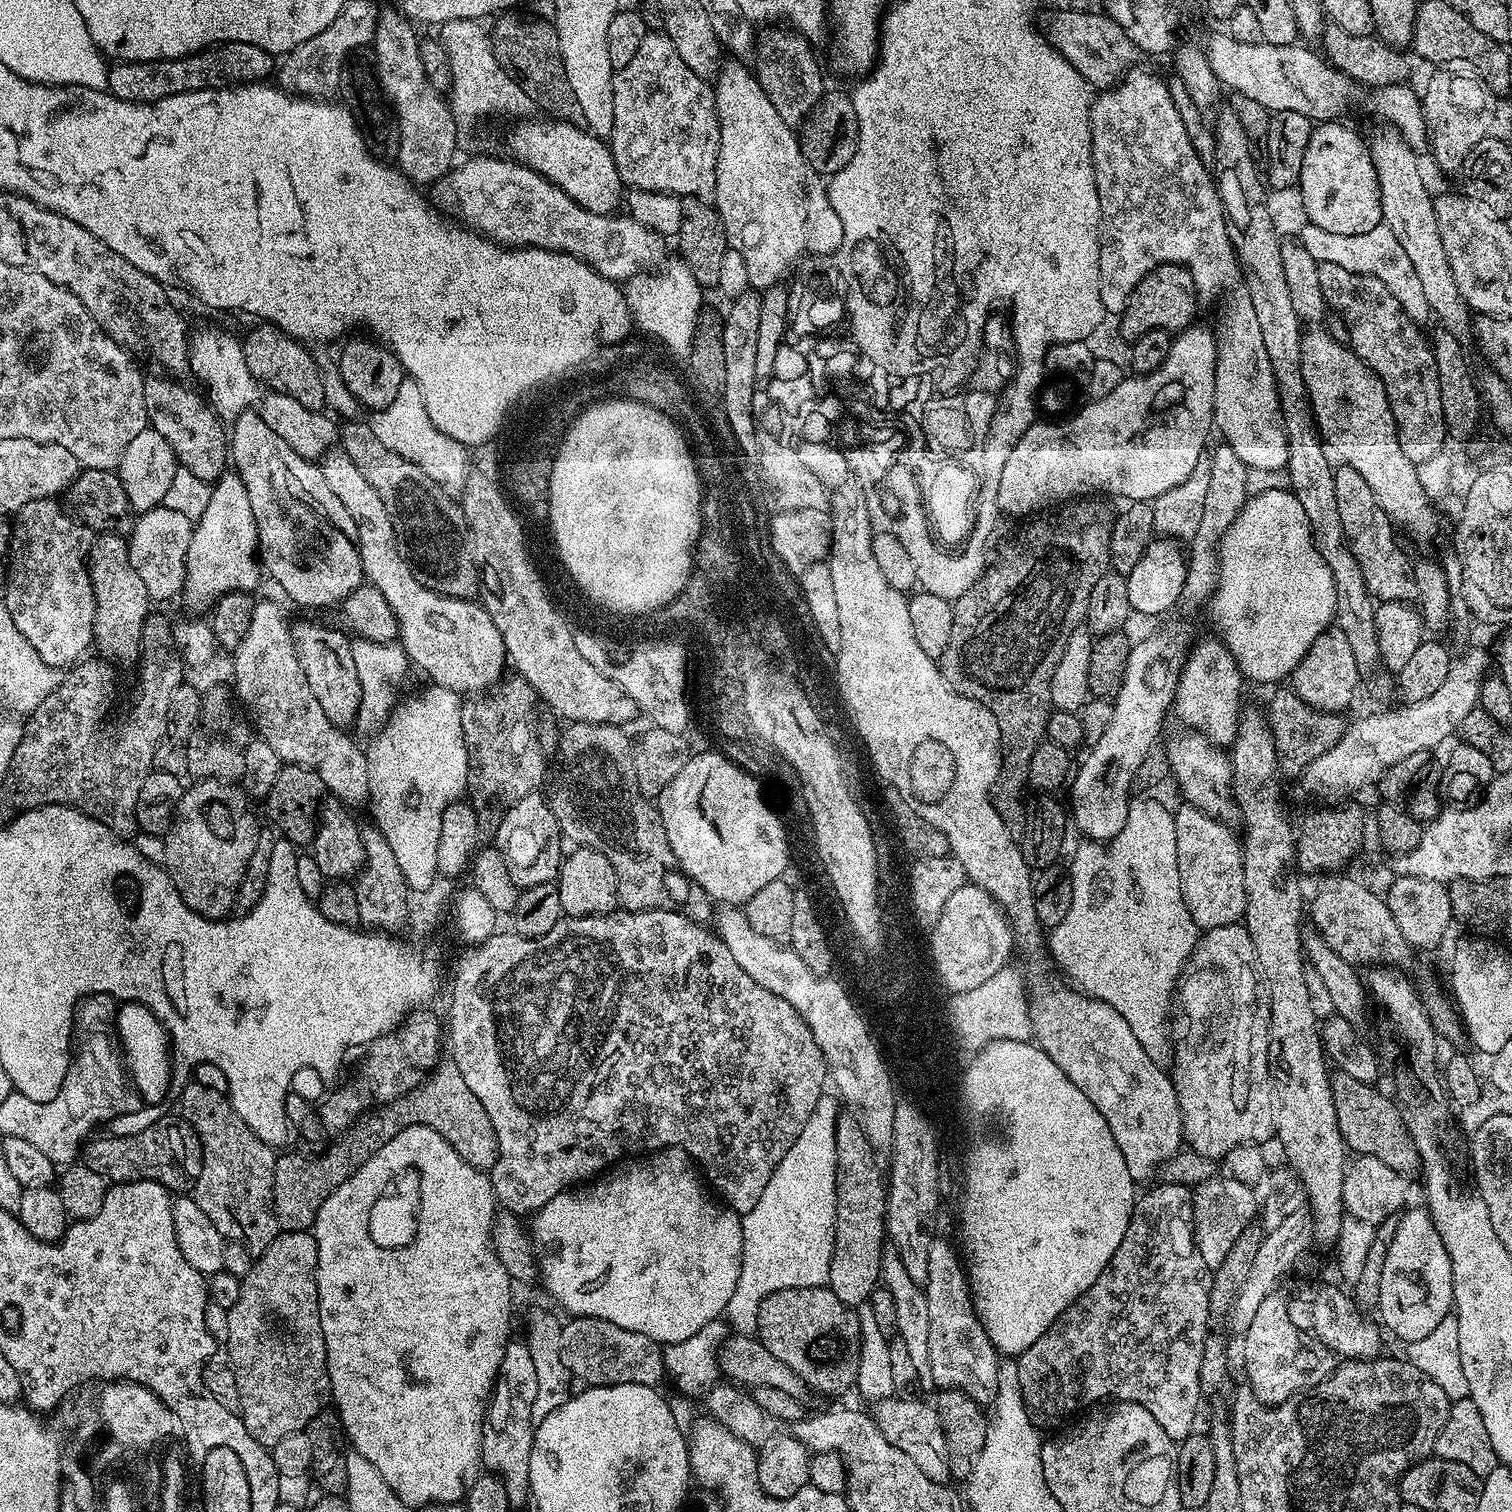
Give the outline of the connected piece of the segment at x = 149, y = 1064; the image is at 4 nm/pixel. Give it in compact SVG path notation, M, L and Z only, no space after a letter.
M125 1001L117 1009L116 1029L133 1087L147 1105L161 1105L170 1090L172 1076L174 1077L171 1037L164 1024L144 1004Z

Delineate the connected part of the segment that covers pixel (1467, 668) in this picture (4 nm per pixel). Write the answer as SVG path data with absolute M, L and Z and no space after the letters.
M1469 647L1453 661L1446 682L1442 682L1430 698L1413 704L1401 703L1401 708L1393 712L1372 712L1361 720L1353 719L1342 738L1338 738L1326 754L1318 754L1318 758L1299 773L1301 790L1308 796L1317 796L1320 802L1340 802L1351 797L1348 796L1351 792L1362 791L1367 784L1375 785L1394 762L1402 762L1409 754L1436 750L1451 732L1453 735L1459 729L1462 718L1479 705L1480 687L1489 672L1489 653L1487 656L1480 648Z

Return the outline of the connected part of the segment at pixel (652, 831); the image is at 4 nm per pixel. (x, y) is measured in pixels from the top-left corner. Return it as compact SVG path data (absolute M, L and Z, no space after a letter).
M594 722L569 723L568 728L560 736L560 756L564 761L560 764L560 785L556 788L556 797L551 797L552 812L556 815L556 824L559 826L563 839L565 841L573 840L573 845L582 848L593 848L598 850L598 854L606 854L610 858L610 866L614 866L614 874L618 878L618 904L621 909L629 912L641 912L642 910L666 910L667 908L680 909L684 915L689 916L691 920L708 922L714 916L713 901L707 896L699 886L688 877L685 872L681 872L677 867L674 854L670 850L670 838L666 838L666 826L662 826L659 807L651 799L643 796L638 788L638 781L635 778L634 758L632 757L633 737L627 736L625 729L618 724L595 724Z

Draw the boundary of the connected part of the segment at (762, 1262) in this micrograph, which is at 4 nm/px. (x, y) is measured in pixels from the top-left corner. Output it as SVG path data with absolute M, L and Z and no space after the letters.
M828 1094L821 1096L820 1101L814 1106L806 1126L802 1126L802 1134L798 1134L798 1138L794 1138L790 1150L786 1150L786 1154L782 1158L782 1162L778 1162L774 1174L770 1174L770 1182L766 1182L766 1190L762 1190L762 1198L758 1198L758 1206L754 1206L754 1210L743 1213L742 1238L744 1239L744 1245L742 1246L742 1270L738 1274L738 1286L734 1286L734 1298L730 1298L726 1313L727 1323L737 1333L752 1334L756 1332L759 1304L768 1295L774 1294L775 1291L786 1290L788 1287L827 1285L828 1283L830 1258L834 1250L834 1234L836 1233L836 1121L838 1119L838 1111L836 1112L837 1101L835 1099L832 1101L830 1096Z

